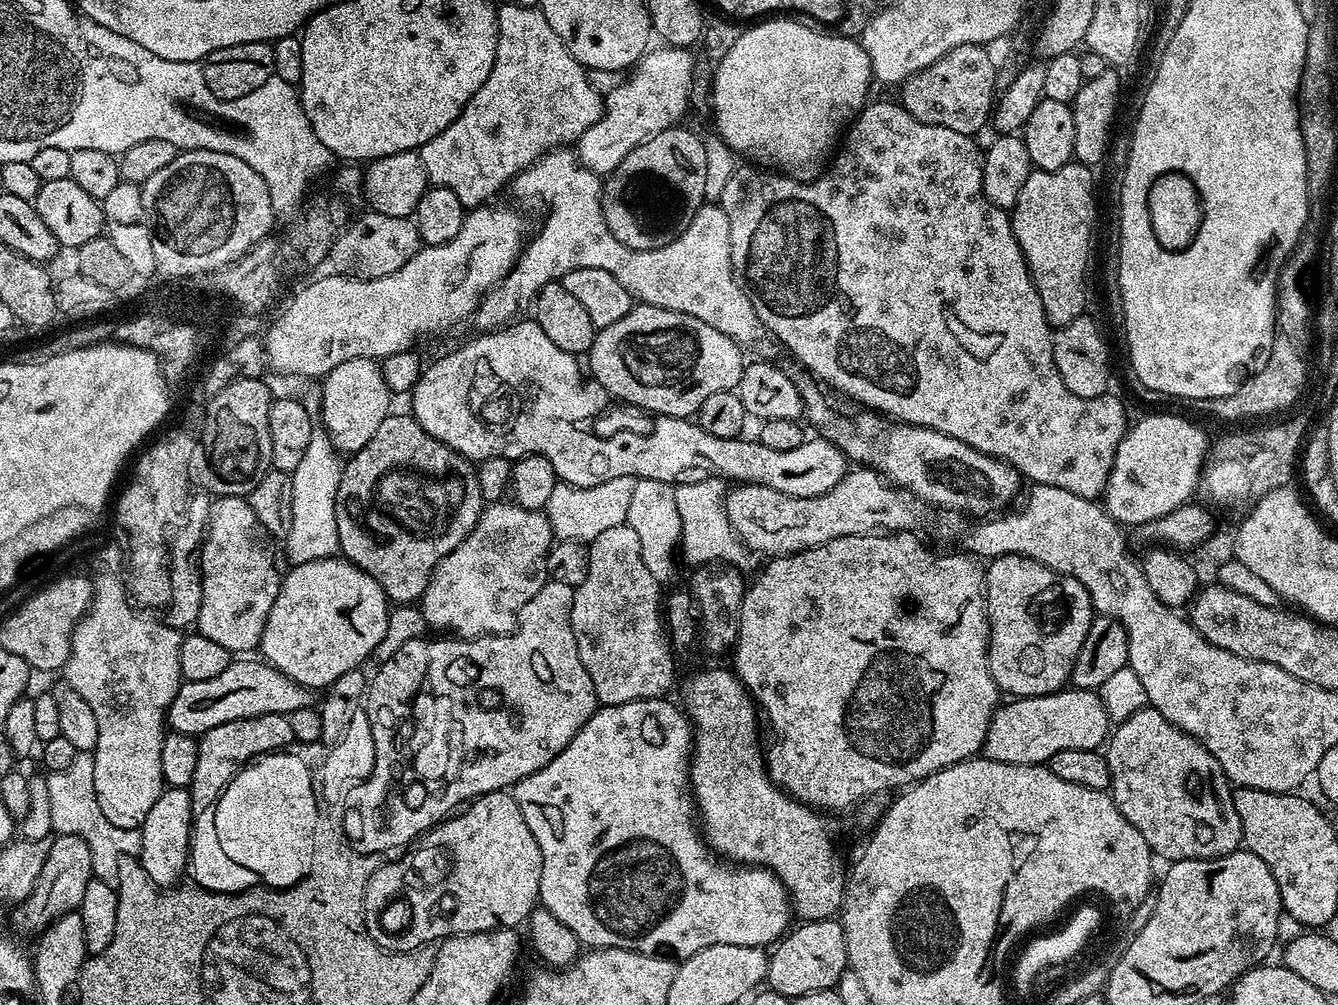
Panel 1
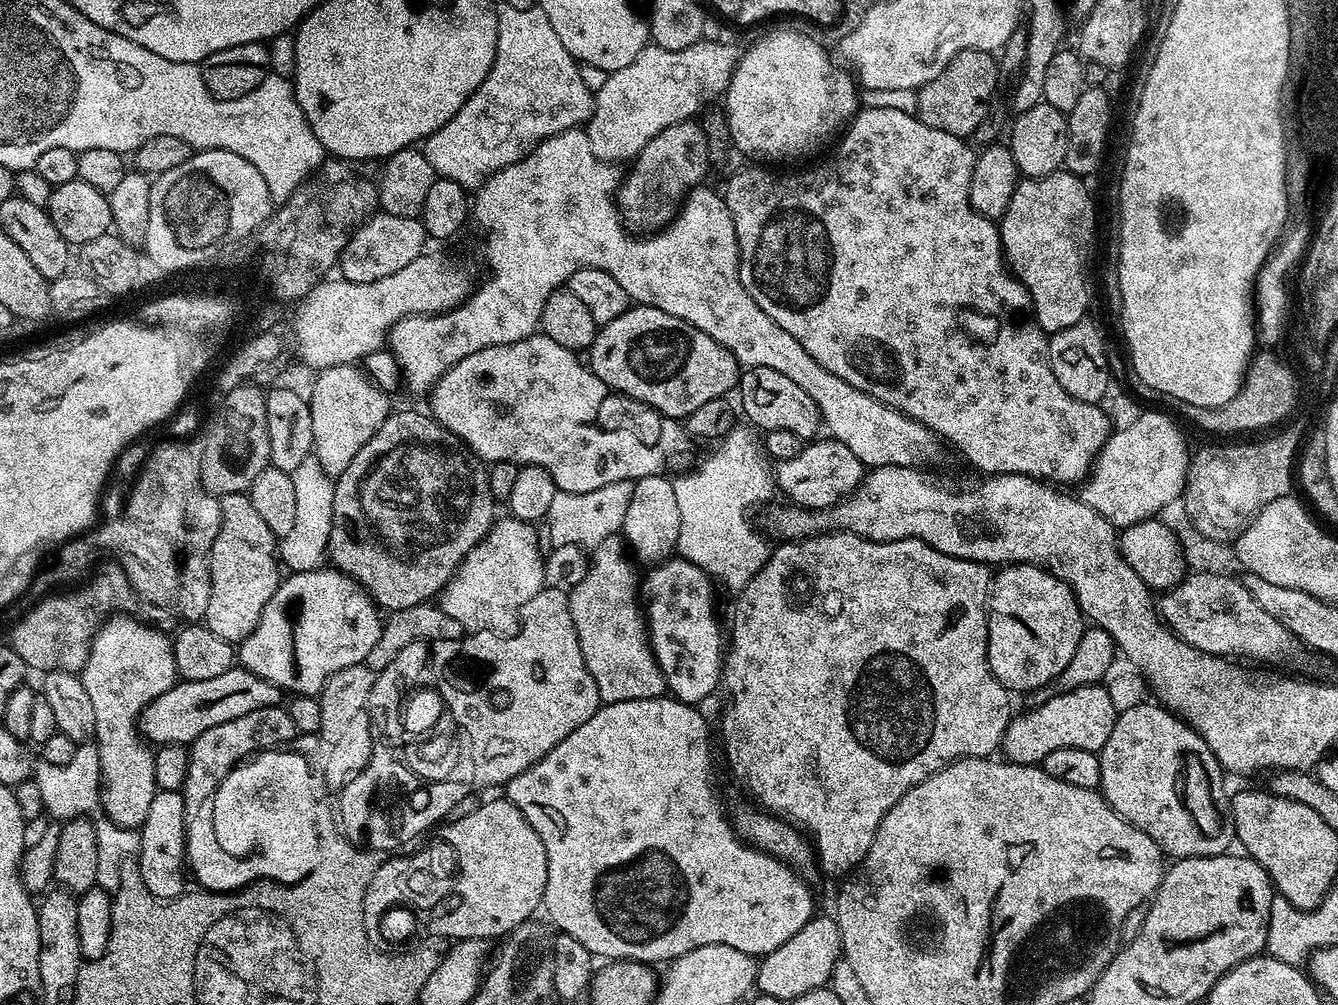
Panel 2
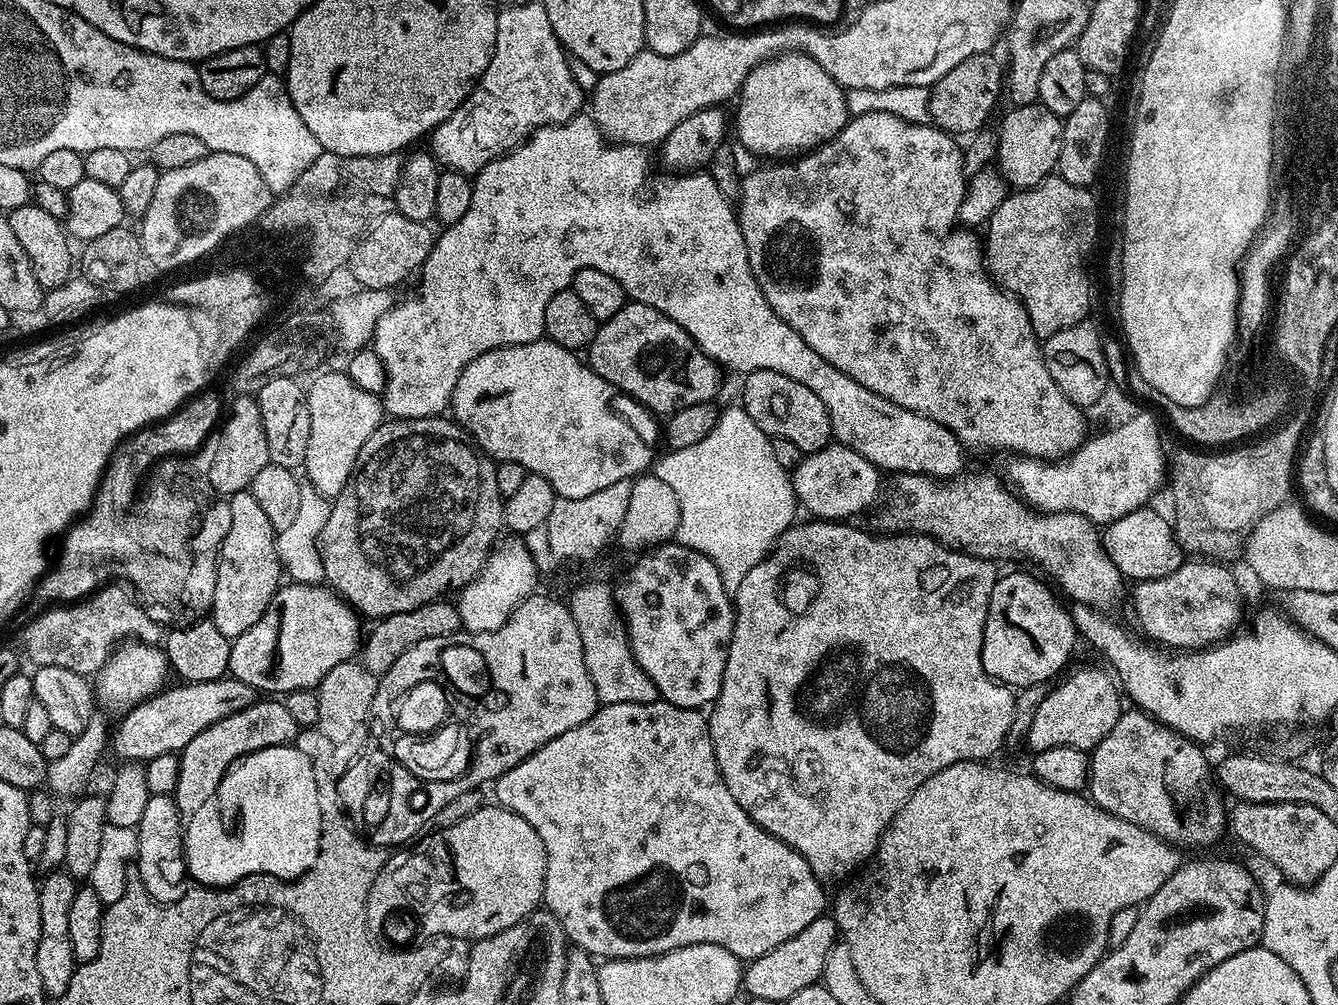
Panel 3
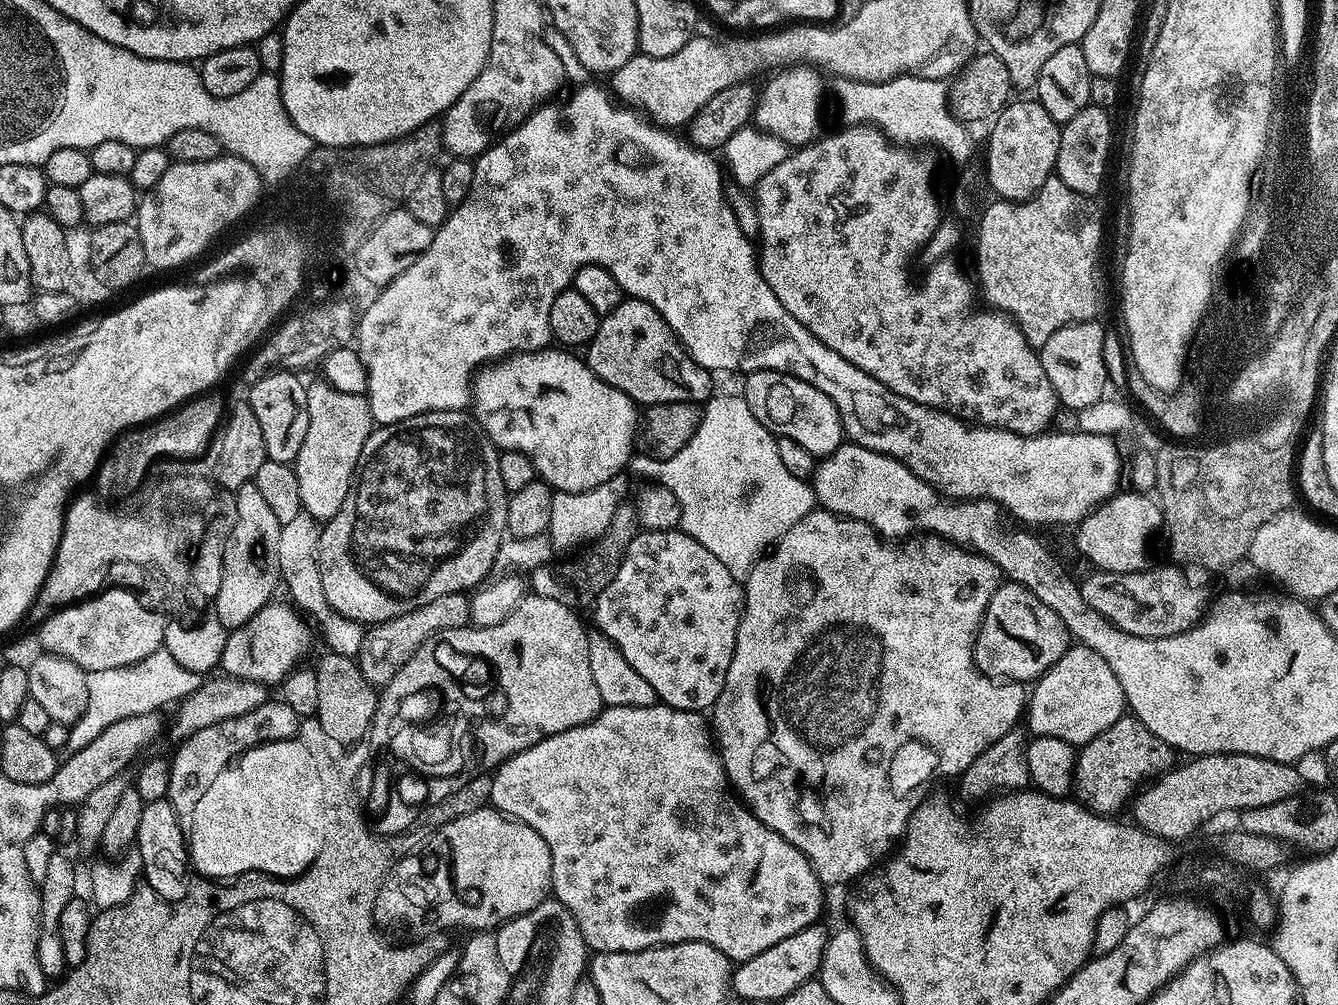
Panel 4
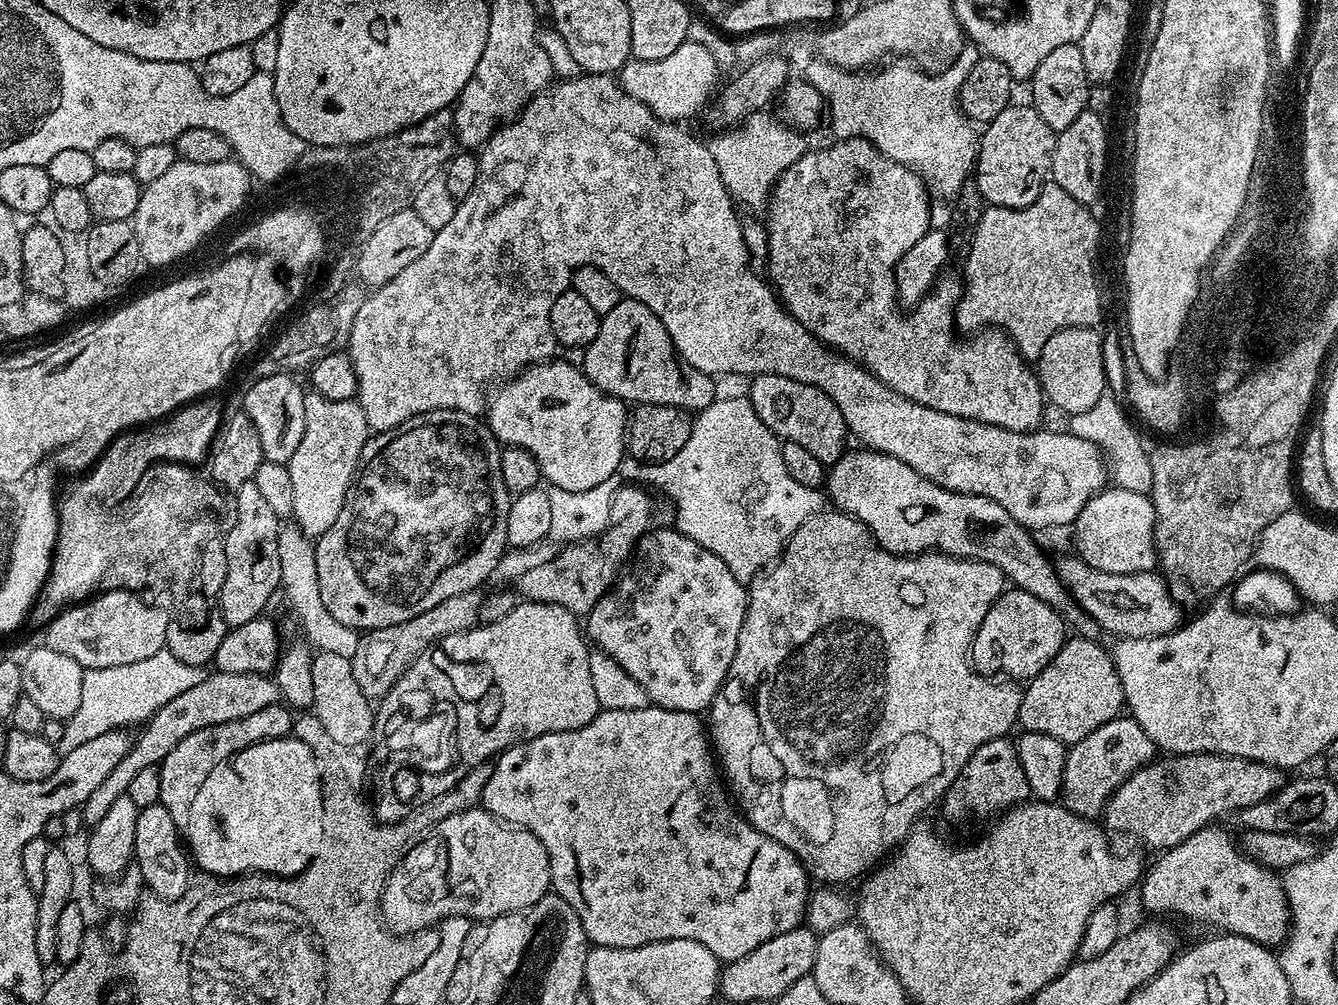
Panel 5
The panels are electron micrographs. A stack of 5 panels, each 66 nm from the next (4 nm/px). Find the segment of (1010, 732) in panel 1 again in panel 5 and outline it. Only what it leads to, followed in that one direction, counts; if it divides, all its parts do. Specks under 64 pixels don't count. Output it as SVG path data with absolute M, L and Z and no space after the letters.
M1083 638L1065 639L1062 650L1054 654L1054 658L1038 675L1027 681L1023 693L1019 723L1024 724L1023 727L1029 732L1050 734L1062 741L1065 746L1077 744L1079 740L1086 738L1086 734L1090 734L1090 730L1098 730L1098 726L1115 720L1125 707L1124 691L1112 661L1111 651L1107 647L1103 648L1096 640Z

